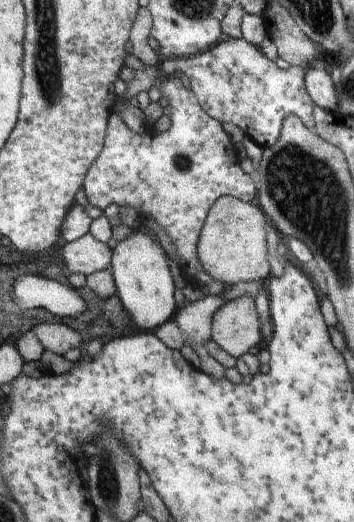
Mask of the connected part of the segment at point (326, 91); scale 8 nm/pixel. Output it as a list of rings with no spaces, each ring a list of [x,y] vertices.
[[[309,67],[303,81],[307,95],[315,106],[329,113],[336,111],[335,87],[325,70]]]

